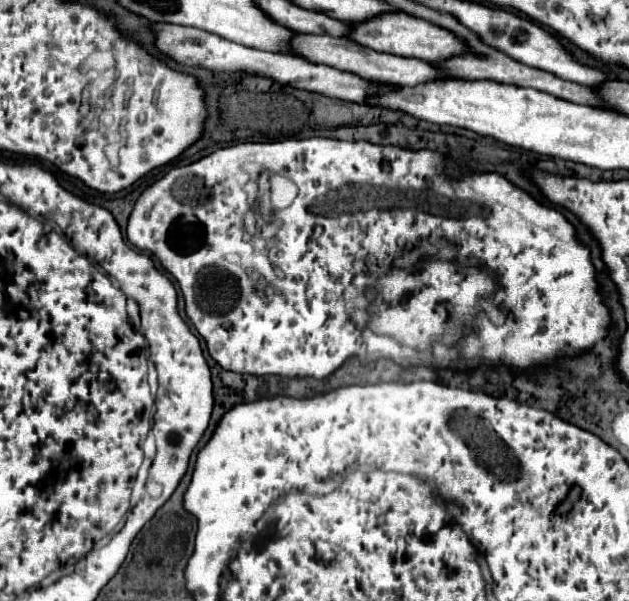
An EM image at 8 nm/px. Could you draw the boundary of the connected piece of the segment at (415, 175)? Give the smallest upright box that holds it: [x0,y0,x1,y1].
[126,138,610,378]

